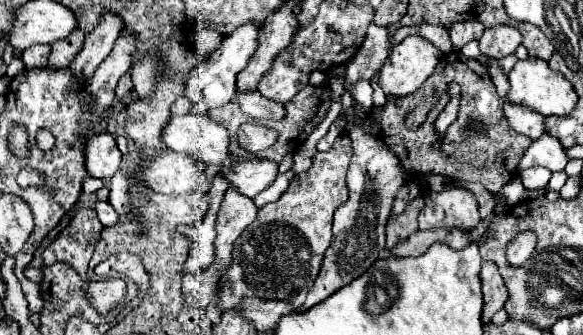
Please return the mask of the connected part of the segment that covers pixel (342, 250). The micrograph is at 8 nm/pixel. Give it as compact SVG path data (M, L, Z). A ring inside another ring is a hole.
M358 118L348 126L348 138L352 140L352 152L356 156L356 158L352 156L352 162L348 168L350 198L334 214L330 250L326 250L320 274L314 280L314 286L308 292L308 298L300 310L308 310L308 306L322 302L324 298L334 294L342 286L350 284L354 278L364 274L380 258L380 254L386 250L384 246L386 214L390 212L392 198L398 186L402 184L402 178L406 178L408 174L400 166L398 158L394 158L394 154L390 154L382 146L382 140L364 134L362 124L358 124Z

